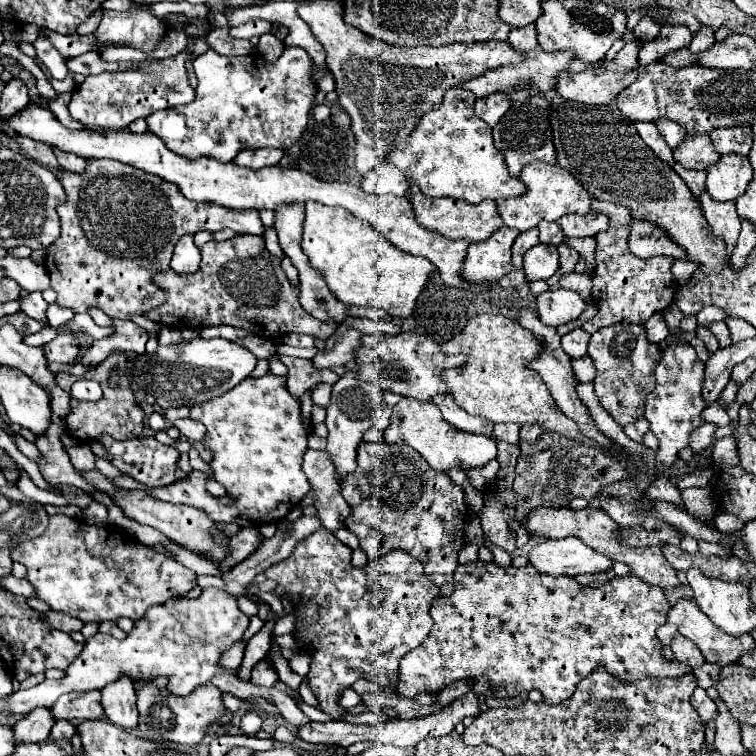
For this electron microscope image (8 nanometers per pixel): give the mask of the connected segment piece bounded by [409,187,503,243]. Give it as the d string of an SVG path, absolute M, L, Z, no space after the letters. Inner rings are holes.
M411 187L411 205L417 217L417 223L429 231L441 233L449 239L467 239L469 243L483 243L487 241L495 231L503 227L503 219L497 213L497 207L493 201L481 201L479 205L471 205L467 201L451 199L451 197L425 197L417 187Z

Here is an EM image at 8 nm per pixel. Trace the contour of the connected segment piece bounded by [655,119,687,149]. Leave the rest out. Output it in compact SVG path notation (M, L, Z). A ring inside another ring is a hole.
M659 119L659 121L655 121L655 125L657 125L657 129L659 129L659 133L663 135L663 139L667 141L667 145L673 149L673 147L677 147L683 139L685 139L685 131L683 131L683 127L679 127L679 123L675 123L675 121L667 121L667 119Z

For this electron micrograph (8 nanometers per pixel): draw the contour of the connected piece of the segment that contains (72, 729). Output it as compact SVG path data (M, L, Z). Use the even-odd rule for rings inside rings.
M59 719L59 721L55 721L49 737L51 737L51 739L71 739L75 733L77 733L77 727L75 727L71 721Z

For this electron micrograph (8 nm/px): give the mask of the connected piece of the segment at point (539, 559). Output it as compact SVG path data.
M577 537L565 539L545 539L529 551L529 565L539 573L547 575L569 575L579 573L599 573L607 571L613 561L595 553Z

